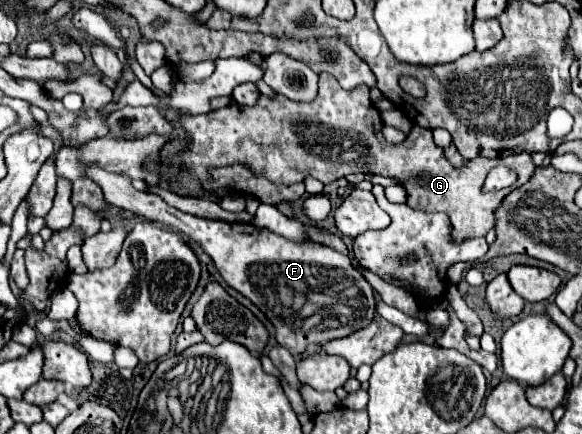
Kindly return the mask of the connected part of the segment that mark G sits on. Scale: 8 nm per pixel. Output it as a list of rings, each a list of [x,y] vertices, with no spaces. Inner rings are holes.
[[[320,73],[318,85],[318,97],[310,103],[298,103],[282,95],[276,95],[274,99],[262,95],[256,107],[228,105],[208,115],[180,117],[184,131],[192,137],[188,147],[176,153],[168,165],[162,161],[150,163],[150,171],[158,173],[160,183],[166,183],[176,191],[180,191],[178,173],[182,169],[192,171],[202,187],[206,181],[210,181],[210,169],[222,165],[228,167],[234,163],[246,165],[254,175],[262,175],[274,181],[274,185],[294,185],[306,177],[332,183],[350,173],[366,171],[374,175],[396,177],[408,191],[408,205],[412,209],[424,213],[446,213],[450,217],[450,237],[458,243],[470,237],[486,237],[486,233],[494,227],[494,211],[500,201],[506,197],[506,193],[526,183],[536,169],[528,153],[504,155],[500,159],[478,157],[466,167],[456,169],[444,159],[444,153],[432,141],[432,133],[418,125],[414,125],[404,143],[392,145],[382,137],[380,131],[376,131],[380,113],[370,103],[370,87],[360,85],[352,91],[346,91],[330,73]],[[496,165],[512,167],[518,175],[518,181],[512,187],[496,193],[480,193],[488,171]]]

